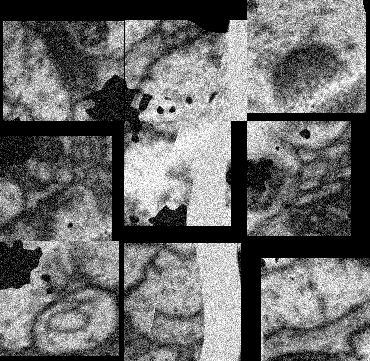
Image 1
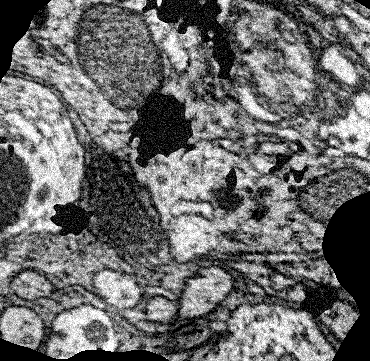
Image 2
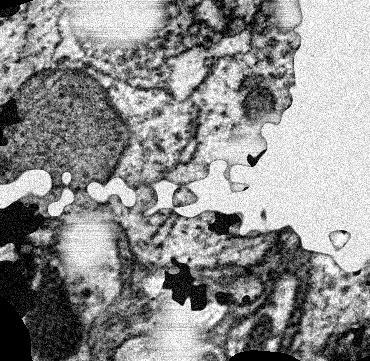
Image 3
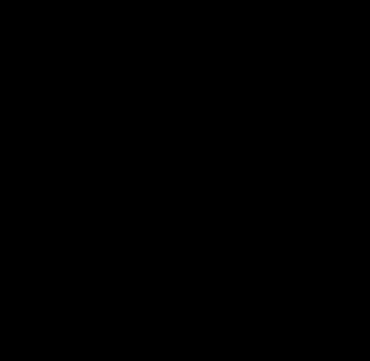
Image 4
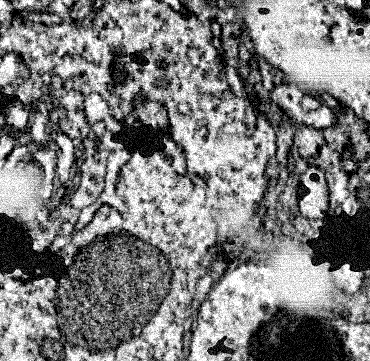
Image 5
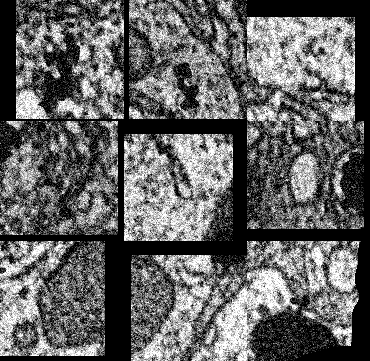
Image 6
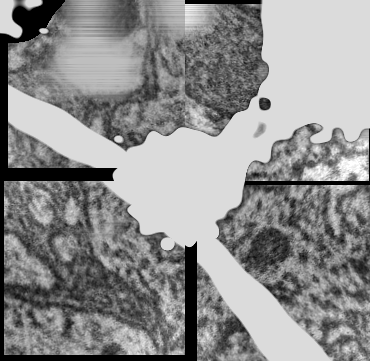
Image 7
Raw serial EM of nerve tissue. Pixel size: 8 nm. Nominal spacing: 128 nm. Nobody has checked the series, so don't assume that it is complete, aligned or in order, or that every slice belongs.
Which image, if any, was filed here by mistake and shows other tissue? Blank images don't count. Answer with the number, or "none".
1

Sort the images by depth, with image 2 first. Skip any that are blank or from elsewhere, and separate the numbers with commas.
2, 6, 5, 3, 7

